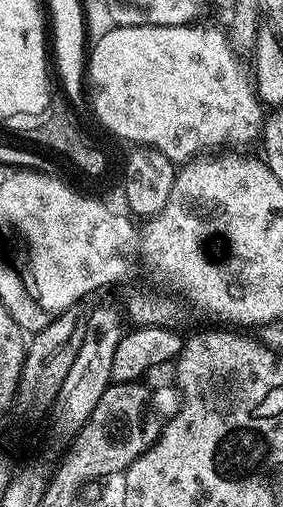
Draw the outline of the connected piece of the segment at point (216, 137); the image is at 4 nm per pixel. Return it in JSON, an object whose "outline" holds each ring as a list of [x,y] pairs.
{"outline":[[[190,21],[188,23],[184,23],[183,25],[143,25],[142,27],[119,27],[116,25],[110,26],[110,31],[105,31],[102,33],[101,36],[97,39],[97,44],[92,44],[91,50],[88,52],[87,55],[87,83],[88,86],[93,86],[93,111],[97,114],[97,119],[99,122],[102,123],[103,126],[106,127],[107,130],[110,131],[113,135],[118,135],[121,139],[126,139],[127,142],[133,143],[129,145],[140,145],[142,147],[153,147],[159,153],[163,153],[167,156],[168,159],[173,160],[174,164],[181,165],[184,164],[186,161],[192,160],[194,157],[200,156],[202,153],[200,151],[205,151],[208,147],[221,147],[226,143],[226,148],[229,149],[241,149],[244,143],[253,143],[256,141],[258,142],[259,136],[262,134],[263,131],[263,104],[261,100],[257,98],[257,93],[254,90],[254,84],[251,82],[250,76],[247,74],[245,76],[245,71],[241,68],[241,63],[237,60],[238,52],[235,50],[230,36],[226,34],[224,30],[221,31],[217,27],[212,27],[209,23],[201,23],[202,21]]]}

